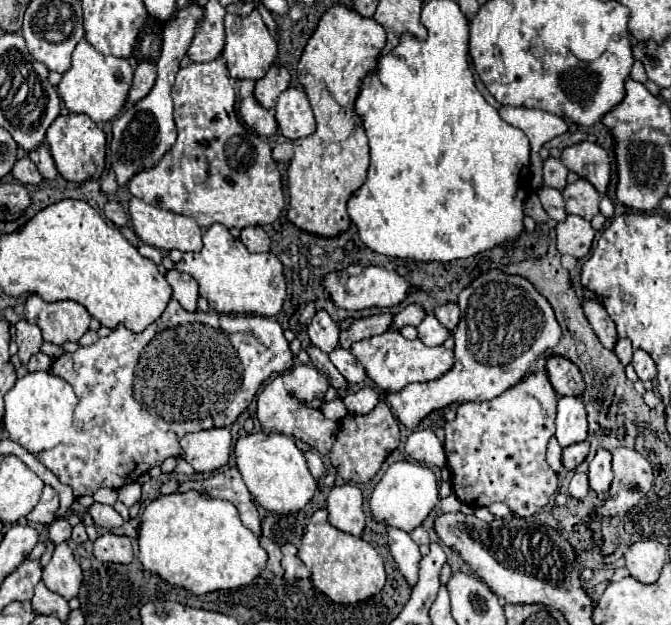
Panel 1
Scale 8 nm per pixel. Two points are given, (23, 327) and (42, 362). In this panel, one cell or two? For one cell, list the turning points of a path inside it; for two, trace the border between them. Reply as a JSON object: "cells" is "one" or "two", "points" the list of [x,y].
{"cells":"two","points":[[26,366],[28,365],[30,358],[34,354],[37,354],[41,351]]}

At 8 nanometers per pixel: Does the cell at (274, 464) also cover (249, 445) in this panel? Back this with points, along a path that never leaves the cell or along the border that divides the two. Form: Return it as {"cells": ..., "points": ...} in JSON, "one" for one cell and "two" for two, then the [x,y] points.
{"cells":"one","points":[[262,454]]}

